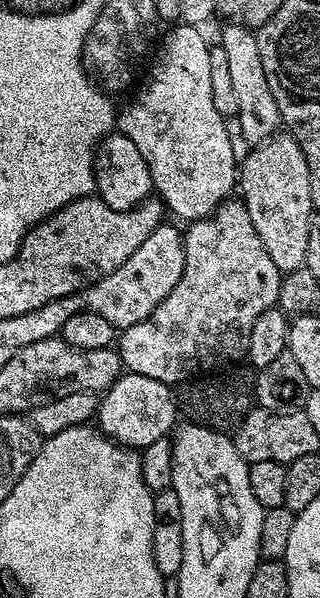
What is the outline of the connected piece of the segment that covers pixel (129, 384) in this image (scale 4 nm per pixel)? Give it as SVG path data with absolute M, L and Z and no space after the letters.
M126 371L100 397L95 424L101 433L121 447L140 450L151 446L151 442L166 439L178 423L177 416L179 420L177 397L170 385Z

